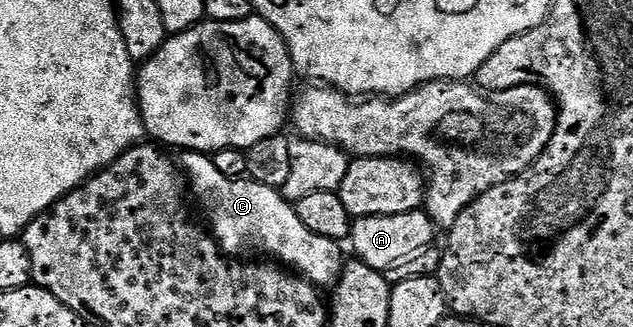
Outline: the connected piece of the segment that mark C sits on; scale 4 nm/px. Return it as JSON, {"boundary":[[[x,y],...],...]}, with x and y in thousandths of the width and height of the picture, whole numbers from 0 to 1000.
{"boundary":[[[294,465],[284,489],[299,572],[313,596],[325,633],[332,670],[330,706],[351,768],[359,777],[395,777],[389,771],[422,771],[422,786],[444,801],[453,823],[476,838],[491,869],[515,887],[532,872],[540,847],[542,749],[532,734],[506,728],[493,716],[468,654],[464,624],[436,575],[408,563],[398,547],[362,550],[341,520],[336,486],[316,465]]]}

